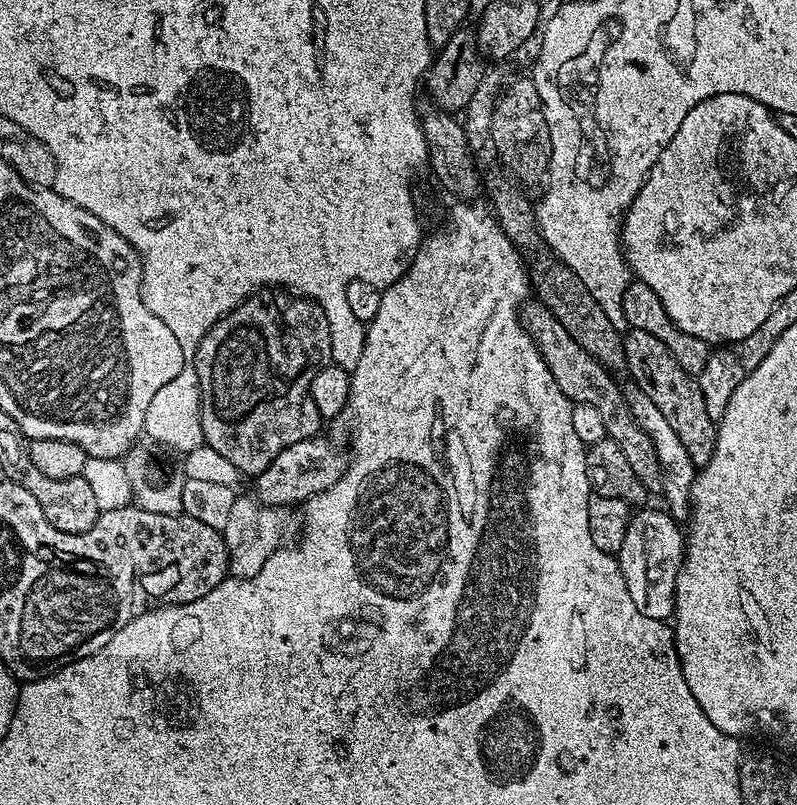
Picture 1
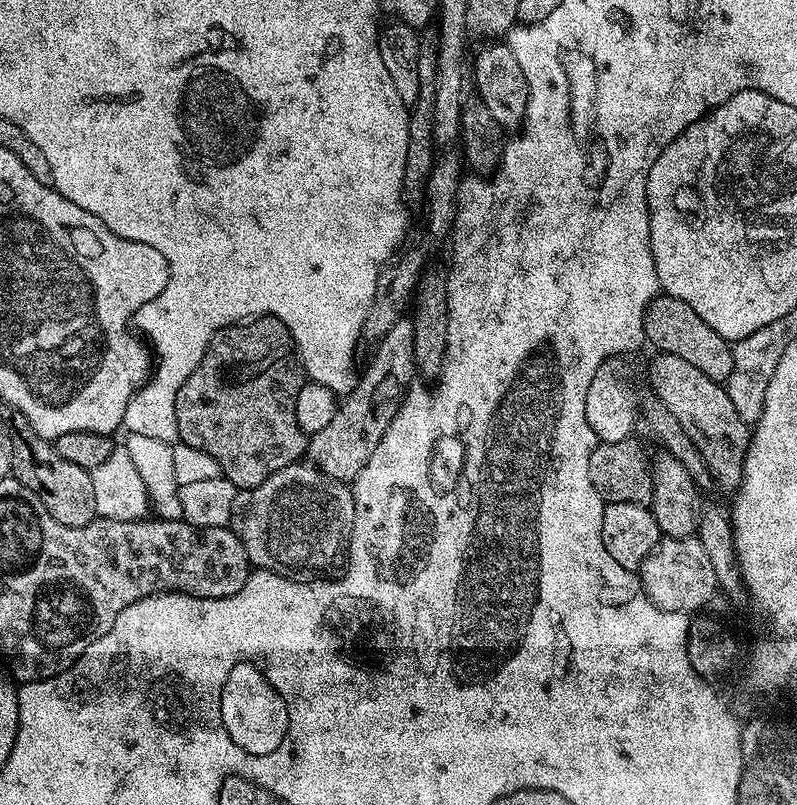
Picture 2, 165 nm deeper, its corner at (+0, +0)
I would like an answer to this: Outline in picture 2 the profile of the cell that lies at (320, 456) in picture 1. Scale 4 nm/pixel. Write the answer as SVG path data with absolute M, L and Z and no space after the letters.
M400 319L390 330L375 341L376 353L372 361L359 373L355 388L339 401L330 426L318 430L310 437L307 459L330 478L351 482L370 462L370 454L378 450L382 434L390 426L394 414L398 414L406 395L406 386L413 383L412 376L417 375L414 358L414 324L411 319Z

